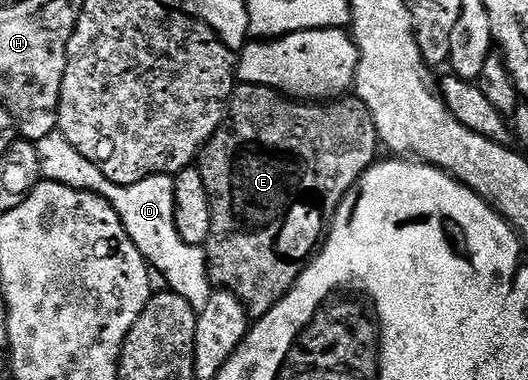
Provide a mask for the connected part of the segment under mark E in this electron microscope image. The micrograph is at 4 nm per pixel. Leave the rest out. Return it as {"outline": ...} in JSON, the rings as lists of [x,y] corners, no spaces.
{"outline":[[[237,83],[232,102],[228,106],[228,115],[224,117],[224,123],[219,130],[208,140],[208,144],[200,152],[198,167],[202,174],[202,182],[206,182],[206,194],[210,194],[210,210],[212,221],[210,222],[210,238],[203,245],[204,256],[208,260],[208,280],[216,283],[220,290],[233,292],[242,302],[249,317],[259,318],[270,314],[274,306],[278,306],[280,299],[287,292],[296,287],[298,278],[312,263],[315,256],[320,255],[320,245],[326,239],[326,233],[330,227],[332,216],[338,210],[342,198],[362,178],[367,168],[377,163],[376,148],[381,147],[380,136],[374,126],[374,118],[370,118],[370,110],[366,110],[364,103],[358,98],[336,98],[331,102],[297,102],[274,88],[258,86],[257,84]]]}

